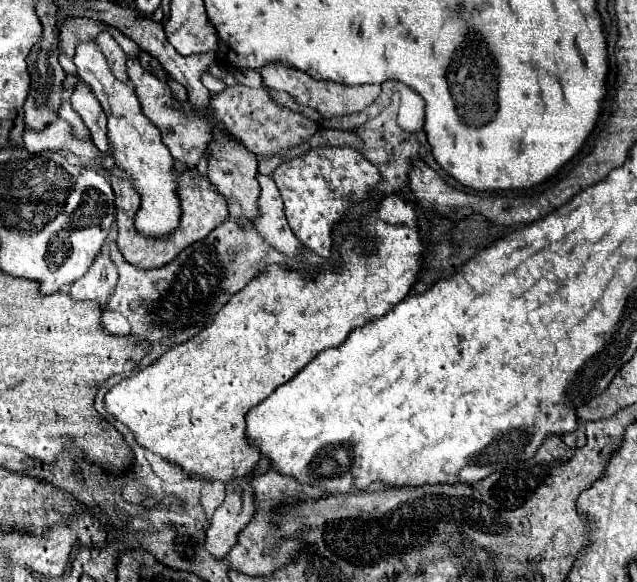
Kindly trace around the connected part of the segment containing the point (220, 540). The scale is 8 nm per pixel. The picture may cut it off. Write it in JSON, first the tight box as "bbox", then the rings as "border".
{"bbox":[204,476,254,558],"border":[[[250,476],[226,484],[226,500],[216,508],[206,528],[204,548],[212,558],[226,558],[238,540],[238,530],[254,516],[254,498],[248,482]]]}

